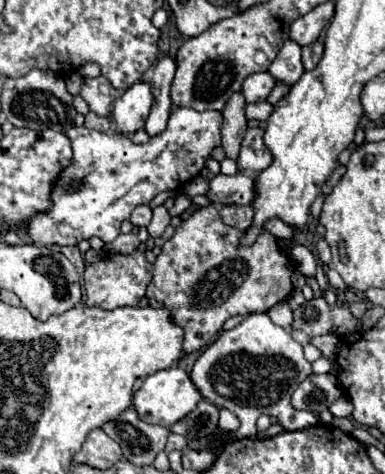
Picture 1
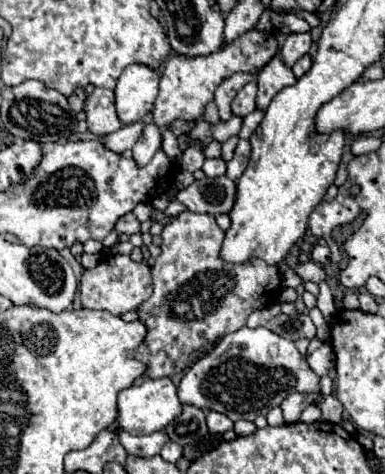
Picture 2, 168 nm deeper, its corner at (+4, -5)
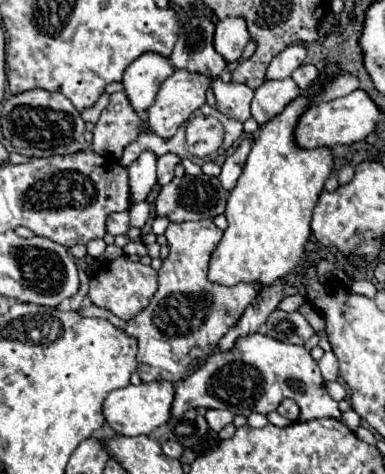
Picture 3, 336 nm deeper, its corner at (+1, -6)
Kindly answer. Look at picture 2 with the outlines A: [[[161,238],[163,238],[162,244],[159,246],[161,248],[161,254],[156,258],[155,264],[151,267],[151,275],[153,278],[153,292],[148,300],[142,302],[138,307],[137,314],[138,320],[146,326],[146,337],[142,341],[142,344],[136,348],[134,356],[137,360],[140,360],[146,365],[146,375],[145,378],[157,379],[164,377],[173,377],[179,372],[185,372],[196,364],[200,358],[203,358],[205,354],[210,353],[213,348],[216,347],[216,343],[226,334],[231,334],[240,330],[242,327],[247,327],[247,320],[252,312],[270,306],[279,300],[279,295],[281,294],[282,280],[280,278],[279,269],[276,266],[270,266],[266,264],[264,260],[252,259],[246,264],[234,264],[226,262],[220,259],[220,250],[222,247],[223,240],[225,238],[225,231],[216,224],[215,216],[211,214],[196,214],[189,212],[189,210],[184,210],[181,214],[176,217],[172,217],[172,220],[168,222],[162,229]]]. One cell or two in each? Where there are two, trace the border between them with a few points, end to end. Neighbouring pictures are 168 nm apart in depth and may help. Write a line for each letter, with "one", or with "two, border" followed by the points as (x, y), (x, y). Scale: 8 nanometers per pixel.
A: one

